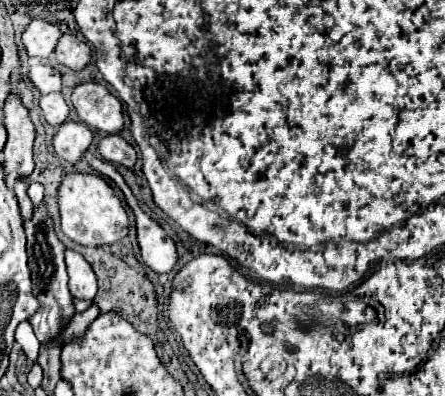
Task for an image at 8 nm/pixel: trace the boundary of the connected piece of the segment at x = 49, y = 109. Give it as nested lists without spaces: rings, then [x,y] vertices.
[[[61,93],[43,95],[43,97],[39,99],[39,107],[41,107],[43,117],[47,119],[47,123],[51,123],[53,127],[61,125],[61,123],[67,121],[67,117],[69,117],[69,107],[67,107],[67,103],[63,101]]]

